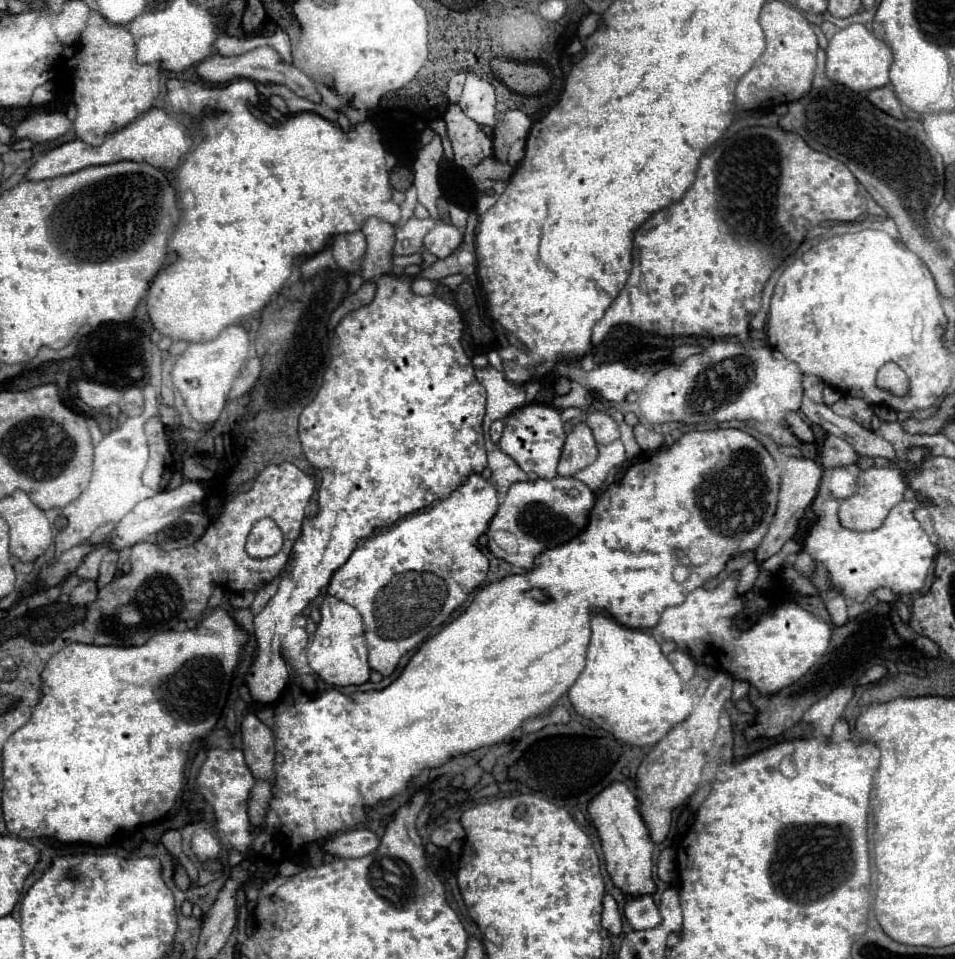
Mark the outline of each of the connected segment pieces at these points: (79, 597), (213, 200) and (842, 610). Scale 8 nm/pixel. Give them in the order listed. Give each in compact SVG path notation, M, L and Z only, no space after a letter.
M82 581L72 593L70 593L70 603L72 605L88 605L98 597L98 585L96 581Z
M176 79L168 81L168 101L170 107L174 111L188 111L190 115L200 115L202 109L210 107L214 111L220 111L220 115L202 121L202 129L206 129L206 139L202 141L202 147L194 147L188 157L184 159L184 163L178 167L176 173L176 185L180 185L178 189L190 189L196 197L196 205L192 209L184 209L180 215L180 223L176 225L176 231L172 233L168 245L172 251L178 253L178 259L168 265L166 269L162 269L146 295L146 305L148 305L148 315L150 321L154 323L154 327L160 331L160 335L170 337L172 341L188 341L188 343L202 343L202 341L210 341L212 337L216 337L222 329L226 329L228 325L234 325L236 321L240 321L242 317L250 317L254 313L258 313L274 293L278 293L284 285L284 281L290 277L290 271L293 270L296 257L300 255L314 255L318 251L324 249L326 241L338 233L352 233L358 231L364 221L368 217L378 217L384 219L392 225L396 225L396 221L400 219L400 207L396 203L392 203L390 199L390 183L388 183L388 171L384 167L384 133L378 121L366 121L360 123L356 129L350 129L348 133L344 133L338 125L332 125L330 121L322 119L320 115L314 113L298 113L298 115L289 115L279 123L268 124L262 123L260 119L256 119L250 111L248 111L248 101L250 97L256 95L256 85L248 79L238 79L232 81L230 85L218 89L218 87L204 87L206 83L202 81L190 81L190 83L182 83Z
M836 595L836 599L830 599L826 603L826 609L834 621L834 625L844 625L848 621L848 615L846 615L846 601L842 595Z

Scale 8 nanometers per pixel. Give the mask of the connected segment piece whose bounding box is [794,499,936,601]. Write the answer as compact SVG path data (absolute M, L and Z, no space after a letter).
M824 501L824 515L816 521L810 535L806 537L806 547L794 567L800 573L810 575L814 569L814 561L826 563L834 585L846 597L856 597L856 601L864 601L876 587L890 587L898 595L920 591L930 571L932 559L936 557L936 545L932 545L920 523L914 519L912 511L916 509L916 505L918 501L902 501L890 511L880 529L856 533L840 525L838 501Z

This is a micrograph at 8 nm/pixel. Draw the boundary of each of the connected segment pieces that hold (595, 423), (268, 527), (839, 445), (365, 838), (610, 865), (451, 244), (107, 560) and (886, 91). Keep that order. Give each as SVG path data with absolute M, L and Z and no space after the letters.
M604 411L588 413L586 423L590 425L590 429L592 429L592 433L594 433L596 441L598 441L598 443L602 443L602 445L612 443L612 441L616 441L616 439L620 437L616 421L614 421L608 413L604 413Z
M270 517L260 519L248 535L246 551L256 559L264 559L264 557L276 555L280 551L280 547L282 547L280 527Z
M828 437L824 441L820 461L824 467L846 467L858 461L858 453L840 437Z
M348 829L324 843L324 851L336 857L364 857L378 845L378 837L370 829Z
M620 781L608 785L608 789L602 789L588 805L588 815L598 831L606 871L612 879L612 883L630 897L644 897L654 895L656 883L652 879L652 849L654 843L650 839L650 833L642 821L642 817L636 811L636 795Z
M436 223L436 227L424 237L424 247L434 253L438 259L444 259L448 255L452 255L460 243L462 243L464 235L450 223Z
M110 551L108 555L104 555L100 577L98 577L98 585L100 587L104 587L106 583L110 583L114 579L114 575L116 575L116 559L118 559L118 551Z
M880 87L880 89L874 89L868 93L868 99L878 107L882 109L884 113L896 117L896 119L904 119L904 113L902 113L902 105L900 101L896 99L894 91L890 87Z

